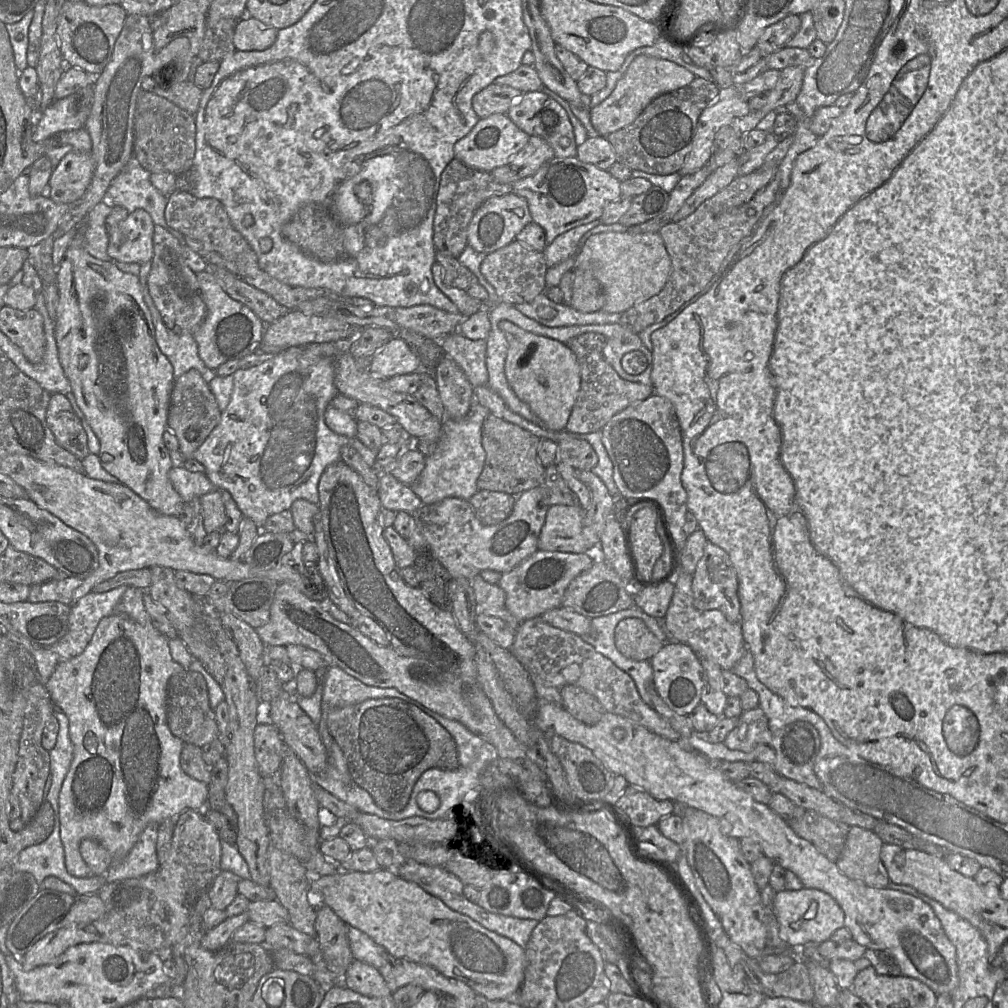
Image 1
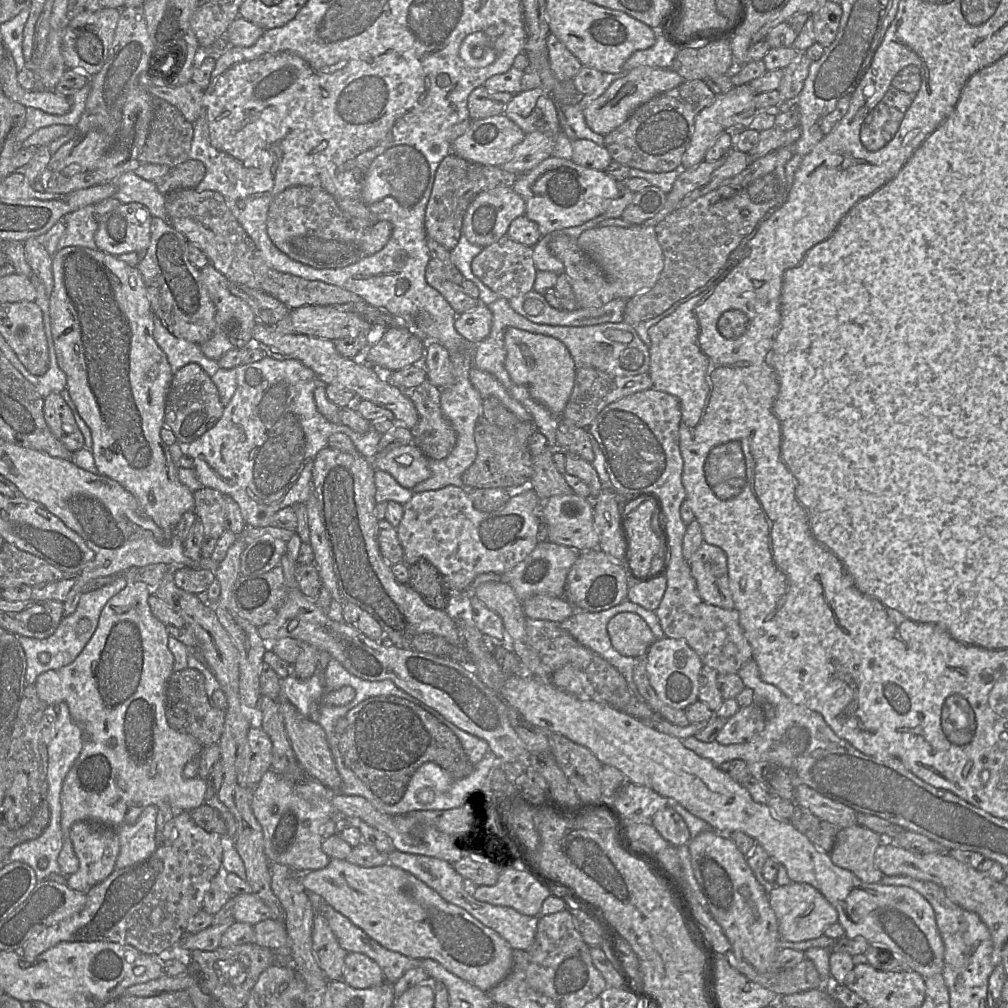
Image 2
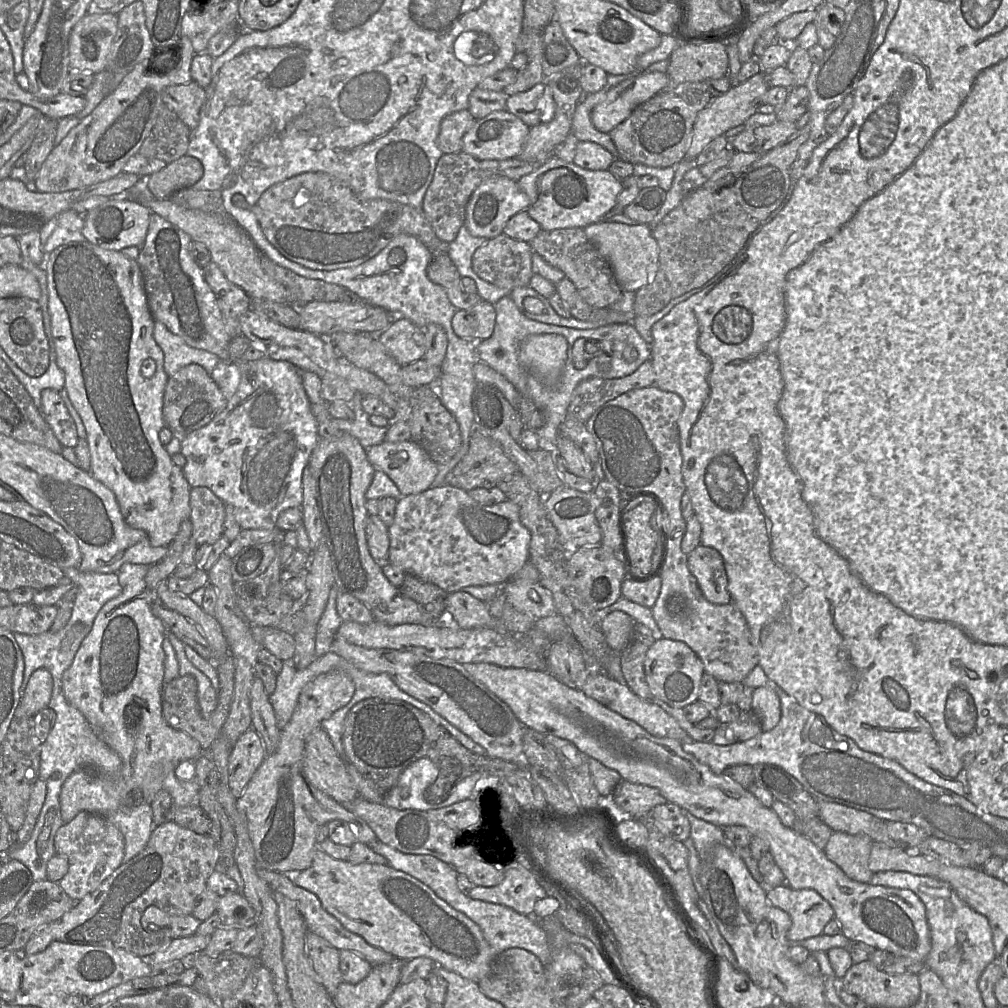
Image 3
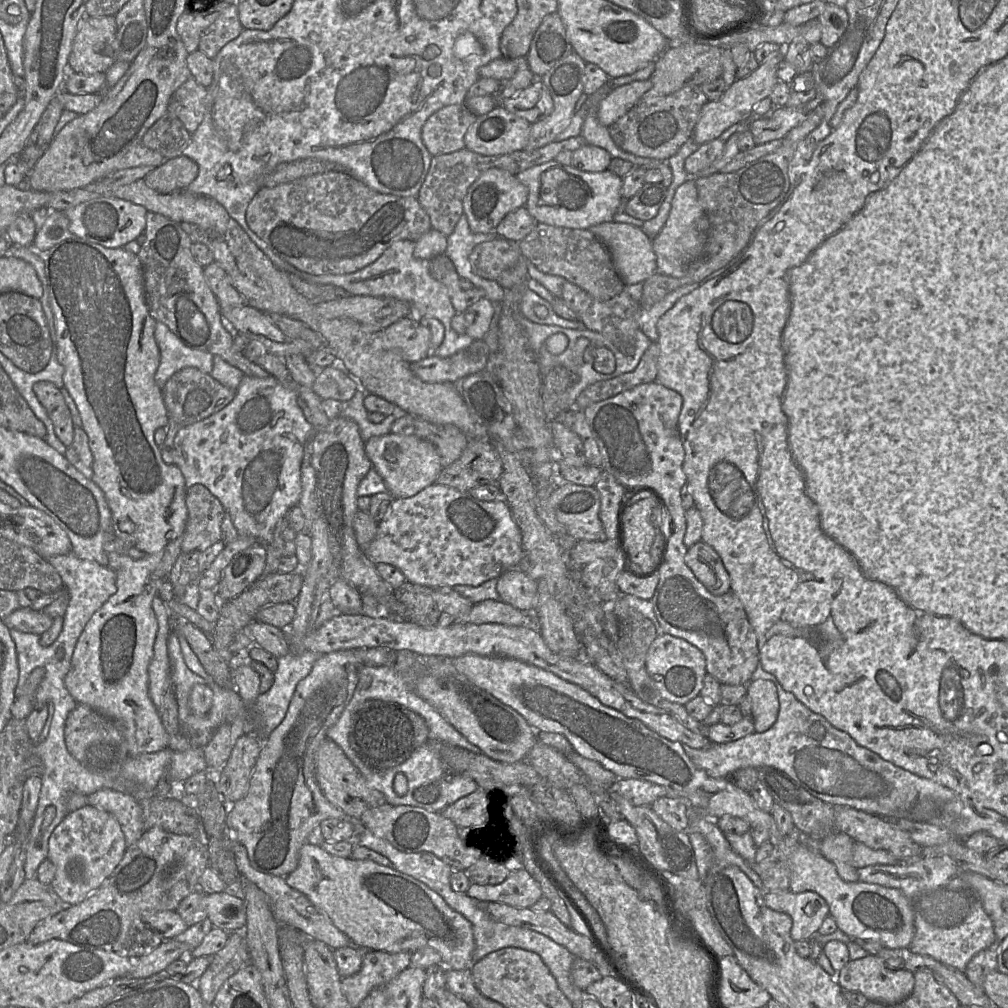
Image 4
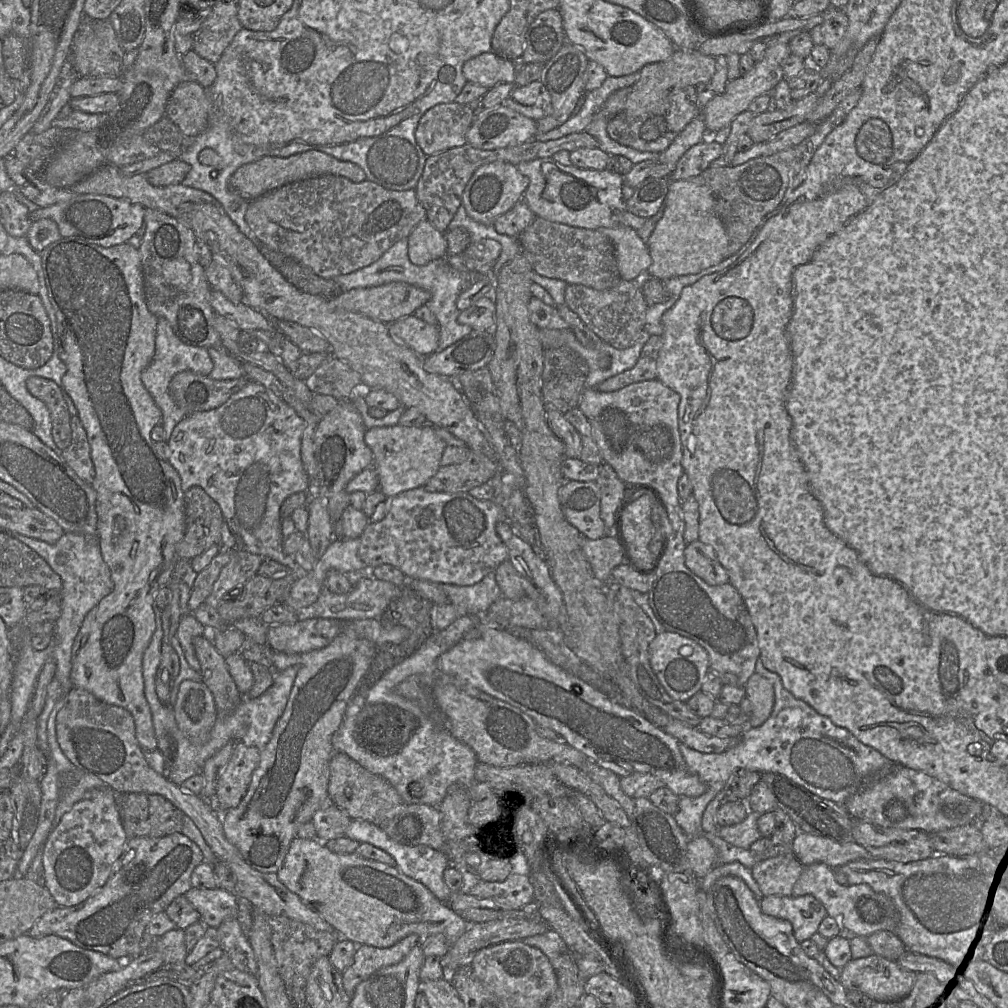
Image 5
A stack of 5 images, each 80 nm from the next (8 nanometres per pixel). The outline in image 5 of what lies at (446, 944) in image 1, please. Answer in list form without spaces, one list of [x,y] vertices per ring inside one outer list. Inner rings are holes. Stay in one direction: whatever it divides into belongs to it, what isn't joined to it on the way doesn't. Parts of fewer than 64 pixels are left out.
[[[296,836],[291,841],[283,865],[276,875],[291,892],[298,895],[304,903],[328,922],[339,937],[350,940],[357,946],[389,948],[411,934],[419,937],[443,934],[452,944],[468,928],[468,922],[456,914],[447,903],[440,901],[422,883],[403,874],[395,866],[366,859],[355,853],[331,852],[318,839]]]

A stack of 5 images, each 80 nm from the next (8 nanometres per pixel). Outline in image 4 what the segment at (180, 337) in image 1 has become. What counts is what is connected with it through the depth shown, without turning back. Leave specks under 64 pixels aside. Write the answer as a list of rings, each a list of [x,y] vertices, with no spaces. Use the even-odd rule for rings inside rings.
[[[156,322],[154,335],[160,351],[160,363],[154,380],[160,389],[163,390],[174,373],[184,368],[194,367],[204,373],[211,373],[214,355],[187,347],[161,322]]]

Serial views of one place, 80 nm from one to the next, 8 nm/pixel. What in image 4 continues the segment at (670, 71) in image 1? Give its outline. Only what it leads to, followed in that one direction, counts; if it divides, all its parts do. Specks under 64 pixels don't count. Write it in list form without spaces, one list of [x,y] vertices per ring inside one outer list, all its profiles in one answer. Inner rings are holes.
[[[650,79],[614,87],[600,102],[598,110],[599,122],[609,128],[631,110],[651,87],[652,82]]]

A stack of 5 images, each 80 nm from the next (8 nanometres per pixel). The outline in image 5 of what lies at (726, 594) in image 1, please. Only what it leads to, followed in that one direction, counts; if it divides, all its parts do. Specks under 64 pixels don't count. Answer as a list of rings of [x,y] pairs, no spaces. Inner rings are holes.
[[[695,540],[686,545],[685,565],[709,585],[721,585],[729,582],[729,576],[718,557],[708,544]]]

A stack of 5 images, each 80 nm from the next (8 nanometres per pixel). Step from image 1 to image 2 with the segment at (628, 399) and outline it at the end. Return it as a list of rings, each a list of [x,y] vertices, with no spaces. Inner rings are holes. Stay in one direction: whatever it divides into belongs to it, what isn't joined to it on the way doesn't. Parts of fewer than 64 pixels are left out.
[[[592,367],[578,369],[574,388],[562,414],[562,418],[574,423],[578,427],[587,429],[597,415],[610,403],[652,387],[653,381],[649,373],[618,377]]]

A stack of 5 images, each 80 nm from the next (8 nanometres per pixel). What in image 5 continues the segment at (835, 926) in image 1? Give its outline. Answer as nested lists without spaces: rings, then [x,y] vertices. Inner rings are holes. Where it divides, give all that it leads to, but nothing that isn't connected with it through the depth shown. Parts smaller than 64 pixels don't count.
[[[812,895],[763,896],[759,906],[764,914],[789,921],[798,943],[817,933],[818,926],[827,915],[825,907]]]

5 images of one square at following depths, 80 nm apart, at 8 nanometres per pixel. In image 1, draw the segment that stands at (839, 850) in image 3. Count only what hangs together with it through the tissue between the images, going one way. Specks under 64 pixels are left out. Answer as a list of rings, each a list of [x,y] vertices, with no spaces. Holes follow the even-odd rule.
[[[851,826],[835,864],[853,880],[872,888],[889,888],[890,879],[880,857],[883,844],[873,830]]]

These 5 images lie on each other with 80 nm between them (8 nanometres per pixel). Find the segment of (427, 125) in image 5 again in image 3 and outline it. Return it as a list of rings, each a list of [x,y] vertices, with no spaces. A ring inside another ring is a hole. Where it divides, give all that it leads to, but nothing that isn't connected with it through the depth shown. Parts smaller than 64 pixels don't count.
[[[468,109],[447,115],[441,122],[437,145],[443,154],[462,151],[463,136],[475,124],[476,119]]]

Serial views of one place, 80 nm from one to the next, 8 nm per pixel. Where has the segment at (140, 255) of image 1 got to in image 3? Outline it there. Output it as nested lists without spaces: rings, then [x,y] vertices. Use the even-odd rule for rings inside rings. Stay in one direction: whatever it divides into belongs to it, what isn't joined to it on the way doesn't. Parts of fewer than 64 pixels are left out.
[[[125,194],[107,197],[110,197],[107,202],[84,214],[83,236],[107,250],[121,251],[130,246],[140,248],[145,242],[152,212],[139,202],[127,199]]]

